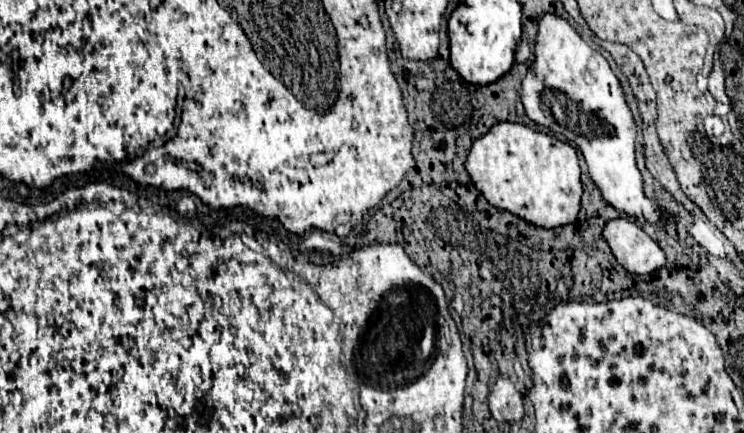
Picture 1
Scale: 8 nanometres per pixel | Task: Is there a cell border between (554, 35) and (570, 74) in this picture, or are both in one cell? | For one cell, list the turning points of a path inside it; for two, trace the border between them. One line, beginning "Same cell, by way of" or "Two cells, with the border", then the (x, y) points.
Same cell, by way of (560, 56)

